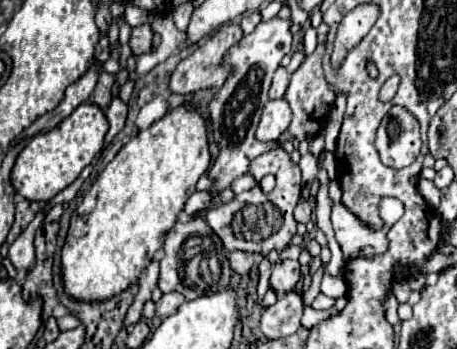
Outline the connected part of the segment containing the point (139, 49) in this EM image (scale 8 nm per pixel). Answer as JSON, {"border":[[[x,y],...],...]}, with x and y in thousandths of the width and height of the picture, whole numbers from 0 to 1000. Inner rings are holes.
{"border":[[[298,74],[289,80],[289,103],[284,103],[284,138],[293,160],[306,160],[315,149],[328,149],[333,132],[333,86],[328,74]]]}

